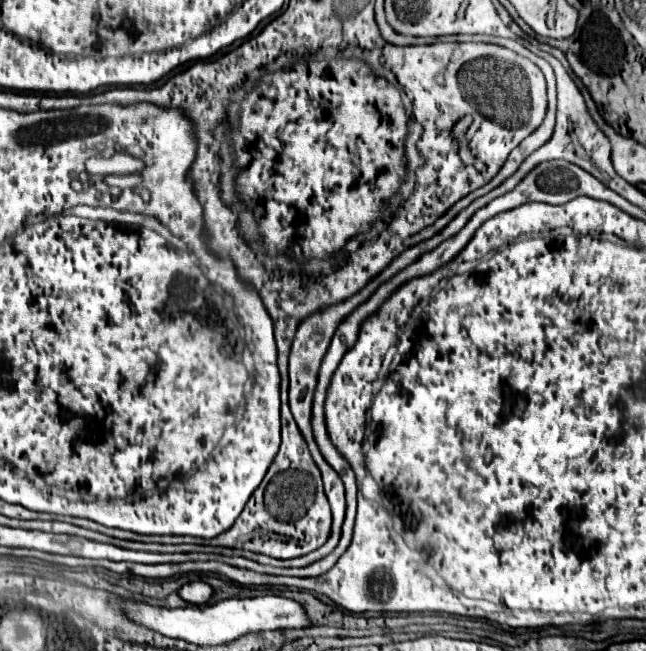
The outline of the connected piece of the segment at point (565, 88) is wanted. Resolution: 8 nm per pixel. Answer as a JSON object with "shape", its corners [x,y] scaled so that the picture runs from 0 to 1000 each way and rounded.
{"shape":[[[817,68],[817,74],[827,77],[833,86],[845,89],[854,98],[858,111],[861,111],[861,126],[864,126],[864,178],[861,178],[861,203],[851,212],[851,218],[842,221],[833,233],[827,233],[824,240],[817,240],[808,249],[808,255],[805,255],[808,258],[808,273],[824,258],[830,258],[836,249],[845,249],[845,246],[879,246],[879,249],[885,249],[885,252],[892,252],[892,255],[907,261],[907,243],[944,243],[944,215],[935,209],[935,203],[916,184],[916,178],[913,178],[913,172],[907,166],[901,141],[895,138],[895,132],[889,129],[889,123],[876,111],[876,104],[858,86],[827,74],[824,68]]]}

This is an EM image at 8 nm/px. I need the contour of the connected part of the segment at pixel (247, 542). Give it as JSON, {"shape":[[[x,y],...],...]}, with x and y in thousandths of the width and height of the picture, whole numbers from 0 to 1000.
{"shape":[[[437,578],[437,682],[424,700],[402,750],[387,762],[365,802],[341,823],[322,829],[328,839],[378,842],[424,857],[461,857],[495,842],[514,808],[514,786],[498,750],[498,731],[480,700],[477,682],[464,667],[443,614],[446,578]]]}

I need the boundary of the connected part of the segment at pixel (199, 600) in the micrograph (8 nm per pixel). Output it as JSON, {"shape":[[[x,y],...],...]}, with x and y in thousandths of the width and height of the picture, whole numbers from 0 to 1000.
{"shape":[[[294,894],[294,897],[282,900],[282,903],[276,906],[276,912],[279,912],[288,925],[310,931],[310,928],[319,928],[319,925],[328,919],[331,903],[328,903],[325,897],[319,897],[319,894]]]}

